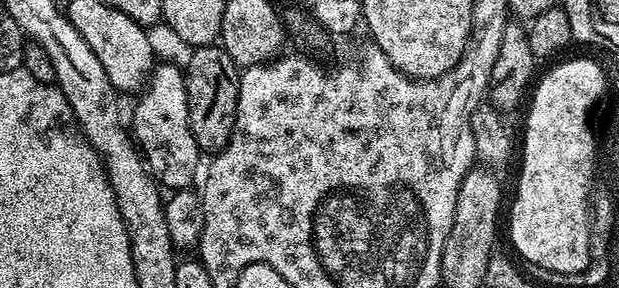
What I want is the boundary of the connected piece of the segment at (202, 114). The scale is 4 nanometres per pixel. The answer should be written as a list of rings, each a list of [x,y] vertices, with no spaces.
[[[221,44],[199,45],[193,50],[191,62],[184,68],[184,76],[192,135],[203,154],[219,153],[234,133],[240,95],[239,66],[235,65]]]

